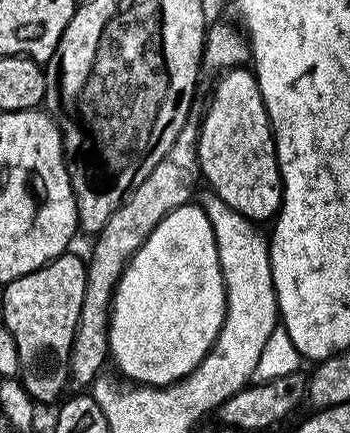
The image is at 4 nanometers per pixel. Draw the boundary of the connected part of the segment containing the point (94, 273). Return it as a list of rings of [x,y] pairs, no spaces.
[[[188,120],[181,128],[177,140],[169,148],[161,160],[157,160],[157,168],[145,176],[140,186],[135,187],[123,203],[109,216],[105,228],[100,230],[94,239],[95,247],[91,250],[91,258],[87,262],[87,283],[85,296],[81,304],[81,316],[77,320],[77,328],[73,336],[73,348],[69,356],[69,386],[72,391],[83,392],[100,377],[103,365],[108,365],[109,328],[111,327],[111,301],[115,296],[115,286],[123,275],[131,258],[145,244],[149,232],[169,216],[177,208],[188,205],[195,194],[195,185],[201,182],[199,168],[199,122]]]

